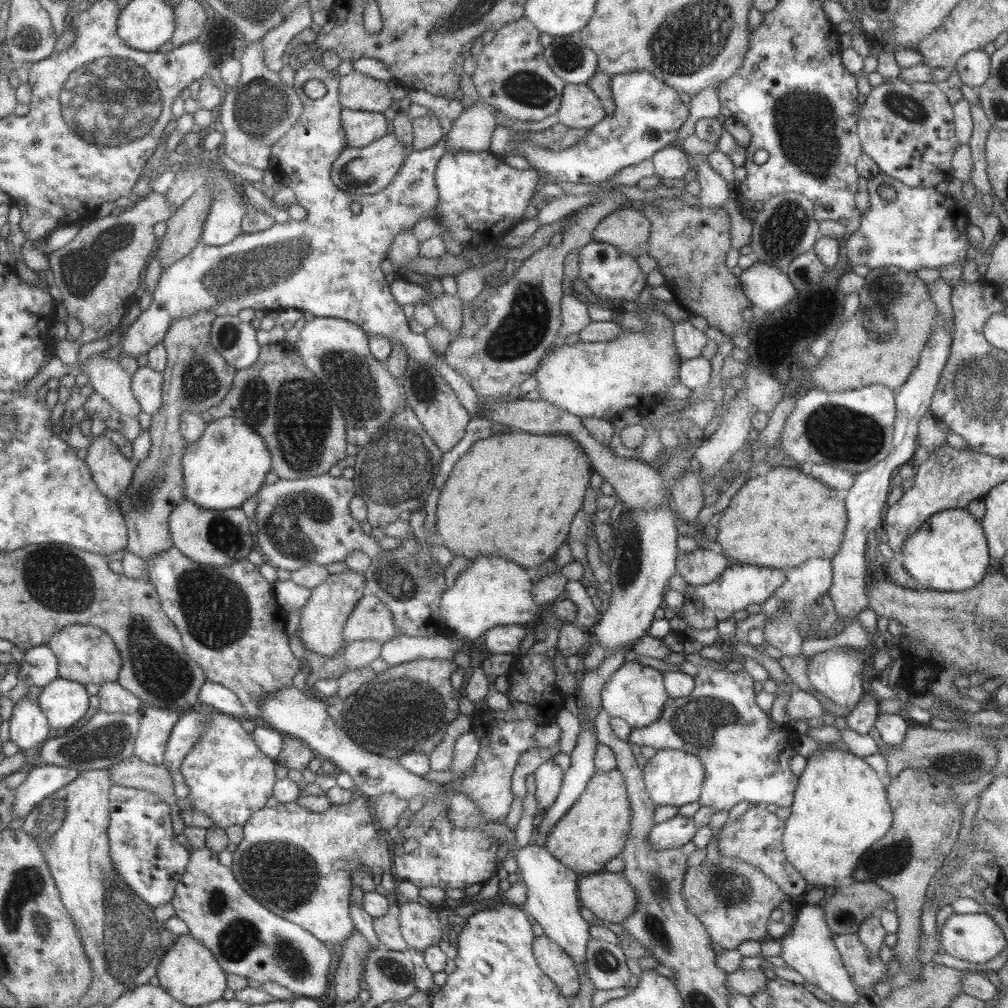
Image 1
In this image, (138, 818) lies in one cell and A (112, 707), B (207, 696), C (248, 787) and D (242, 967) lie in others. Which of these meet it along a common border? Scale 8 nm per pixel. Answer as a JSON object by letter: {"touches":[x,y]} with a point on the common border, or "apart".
{"A":"apart","B":"apart","C":"apart","D":{"touches":[180,877]}}

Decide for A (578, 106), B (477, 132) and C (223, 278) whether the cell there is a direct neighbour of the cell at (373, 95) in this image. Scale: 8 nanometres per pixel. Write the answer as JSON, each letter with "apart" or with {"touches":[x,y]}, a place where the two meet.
{"A":"apart","B":"apart","C":{"touches":[338,92]}}

